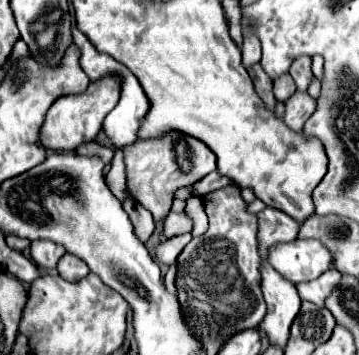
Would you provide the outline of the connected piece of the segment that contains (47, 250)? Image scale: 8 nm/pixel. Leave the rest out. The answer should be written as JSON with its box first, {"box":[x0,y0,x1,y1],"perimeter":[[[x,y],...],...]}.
{"box":[31,241,65,269],"perimeter":[[[33,241],[31,243],[31,257],[39,267],[55,269],[57,261],[65,255],[65,247],[51,243],[51,241]]]}

